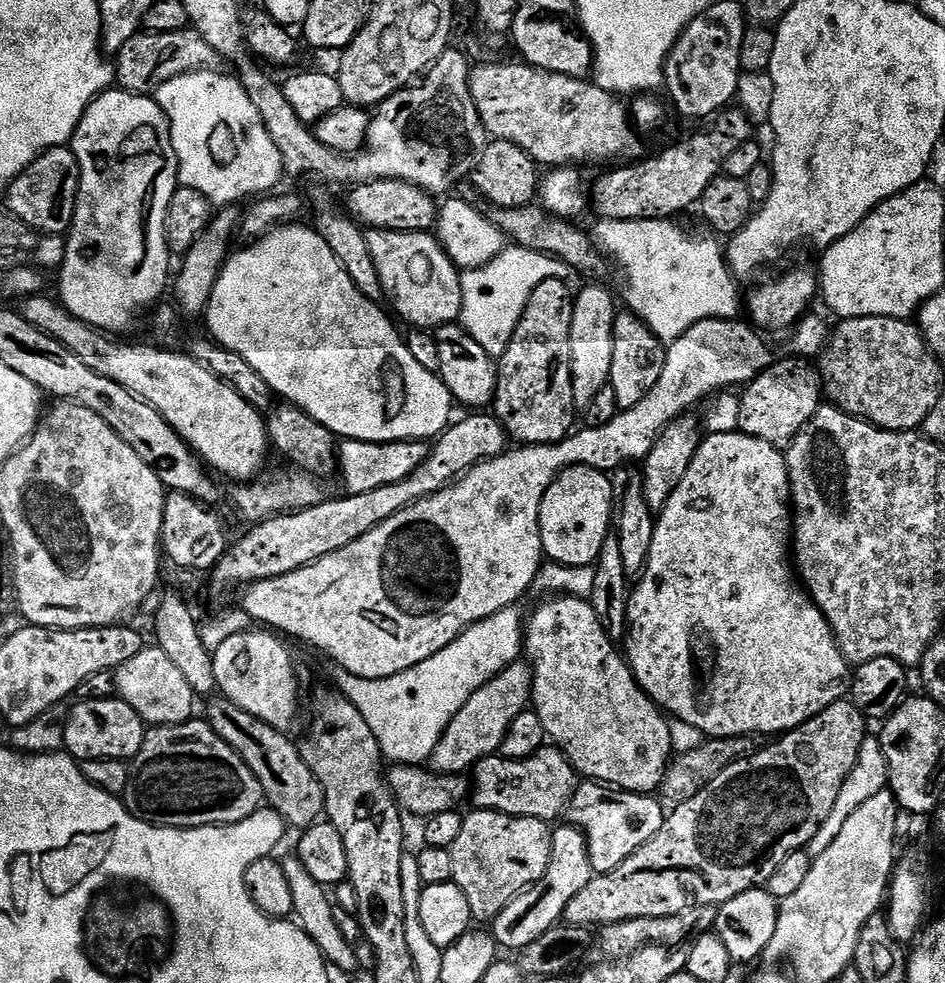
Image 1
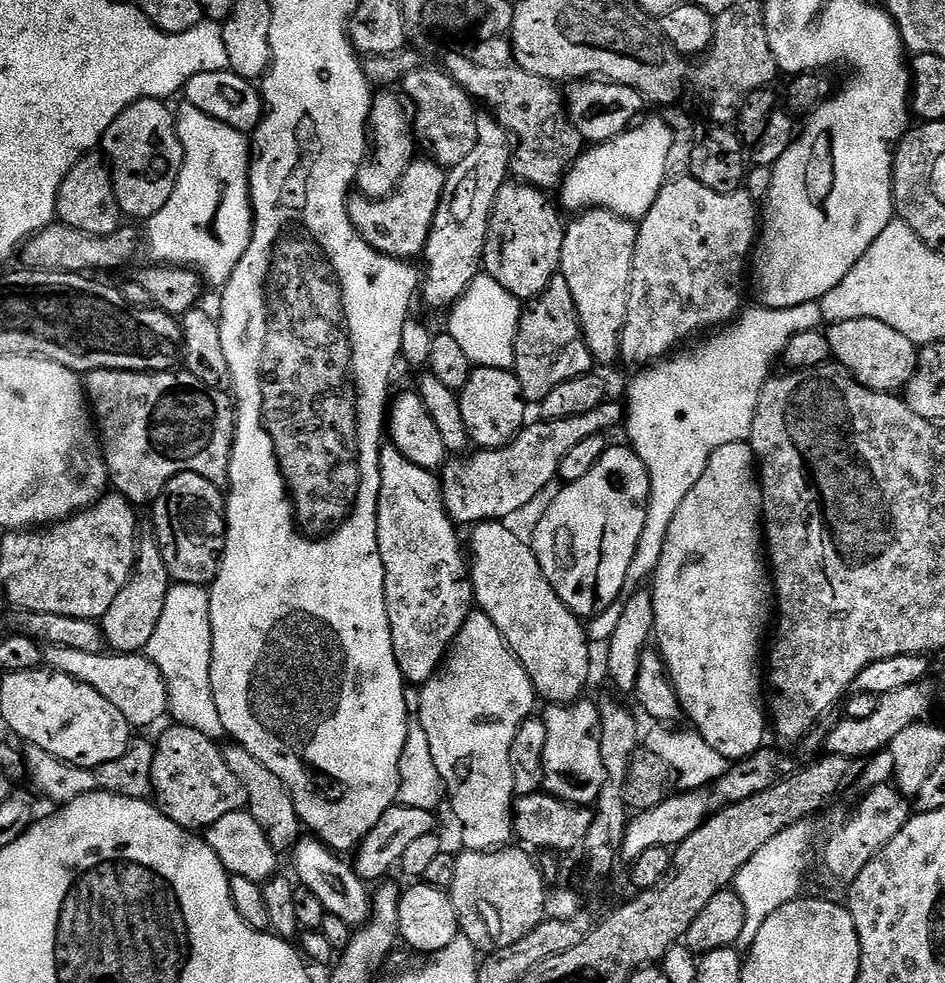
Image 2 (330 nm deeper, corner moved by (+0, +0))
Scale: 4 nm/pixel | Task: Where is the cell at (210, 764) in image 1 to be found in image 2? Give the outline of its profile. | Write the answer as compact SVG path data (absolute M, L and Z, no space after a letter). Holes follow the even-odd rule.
M181 724L171 726L155 741L152 786L155 799L164 815L189 830L207 830L218 818L245 807L244 787L226 766L221 745L198 730Z

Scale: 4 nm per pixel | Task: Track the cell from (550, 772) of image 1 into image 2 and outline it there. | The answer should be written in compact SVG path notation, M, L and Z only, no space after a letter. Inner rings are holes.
M581 698L567 704L549 703L542 719L546 726L543 791L562 802L595 805L606 778L600 745L600 704Z

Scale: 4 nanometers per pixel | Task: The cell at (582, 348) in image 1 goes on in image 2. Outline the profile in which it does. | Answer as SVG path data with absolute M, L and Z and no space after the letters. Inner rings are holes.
M600 208L585 211L573 220L576 221L573 224L569 223L564 230L559 275L564 276L566 282L570 282L570 294L574 294L574 306L578 306L582 334L593 361L597 365L617 363L620 360L620 339L626 326L628 287L632 281L637 225L631 220Z

